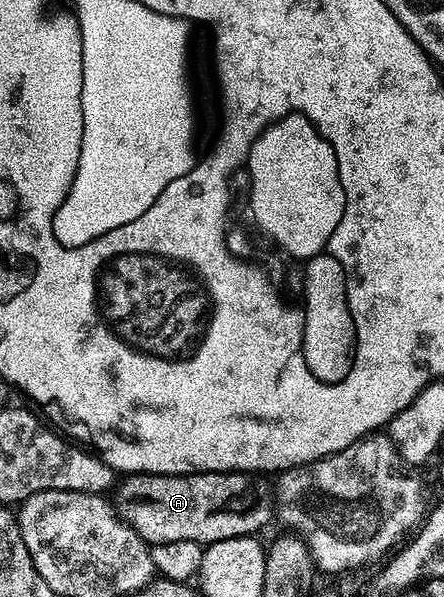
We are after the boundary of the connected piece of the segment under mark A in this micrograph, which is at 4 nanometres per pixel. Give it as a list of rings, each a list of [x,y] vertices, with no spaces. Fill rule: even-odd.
[[[202,471],[201,473],[193,473],[192,475],[145,475],[142,473],[131,473],[126,476],[127,479],[123,484],[120,482],[114,488],[115,501],[113,499],[113,510],[115,514],[130,526],[140,538],[148,545],[157,543],[168,543],[169,541],[193,541],[200,545],[208,543],[216,543],[217,541],[225,541],[226,539],[236,539],[242,535],[254,536],[255,531],[259,531],[266,525],[271,515],[273,517],[273,491],[270,486],[267,487],[263,483],[258,483],[254,474],[246,471]]]

